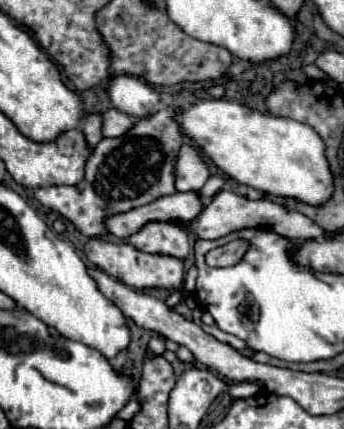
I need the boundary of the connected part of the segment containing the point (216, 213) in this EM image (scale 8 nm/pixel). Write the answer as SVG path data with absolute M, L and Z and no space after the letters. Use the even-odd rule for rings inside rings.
M219 191L207 207L203 207L199 219L197 219L197 233L201 233L201 239L221 239L233 231L241 231L245 227L261 227L261 229L273 229L275 233L291 239L291 241L305 241L305 239L317 239L323 237L325 231L305 217L303 213L289 209L281 203L275 203L273 199L259 199L259 201L249 201L233 191Z

